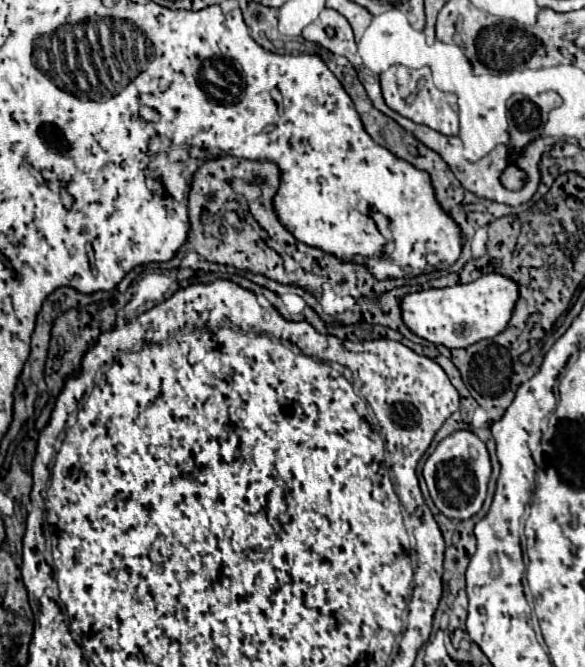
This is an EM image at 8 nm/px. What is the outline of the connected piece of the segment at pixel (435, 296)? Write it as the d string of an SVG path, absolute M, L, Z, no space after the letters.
M490 273L466 285L408 293L400 301L400 311L404 325L414 335L430 343L444 345L448 349L456 349L456 347L468 347L480 339L488 339L504 331L508 319L512 317L516 299L518 299L516 283L504 275Z

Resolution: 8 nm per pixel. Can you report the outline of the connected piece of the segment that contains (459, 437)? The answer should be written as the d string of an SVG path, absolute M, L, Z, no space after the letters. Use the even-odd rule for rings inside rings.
M454 431L438 443L434 453L426 459L422 473L434 505L448 519L470 519L482 509L482 503L486 499L486 485L492 473L486 443L472 431Z

